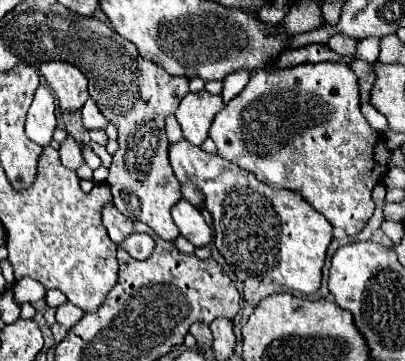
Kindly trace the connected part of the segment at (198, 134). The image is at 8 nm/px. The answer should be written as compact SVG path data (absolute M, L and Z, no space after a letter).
M202 90L198 94L190 92L176 110L176 118L182 126L184 138L190 140L192 144L200 146L208 138L208 128L210 128L214 116L222 108L224 108L224 102L220 96L214 96L206 90Z

